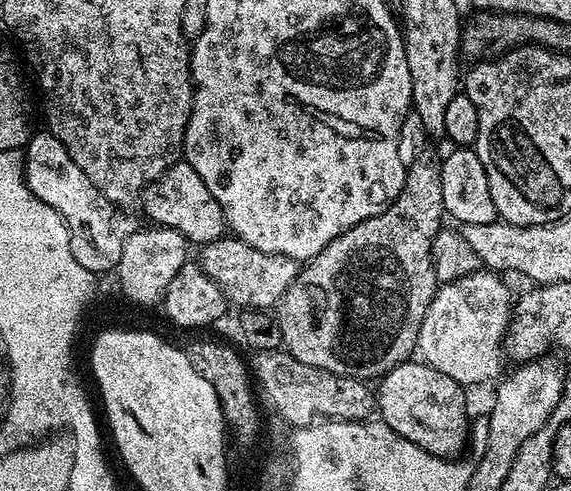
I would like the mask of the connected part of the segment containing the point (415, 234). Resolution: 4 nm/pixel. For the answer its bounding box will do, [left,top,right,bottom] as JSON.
[277,147,446,381]

